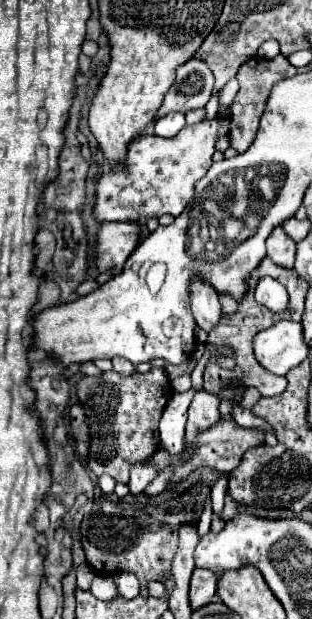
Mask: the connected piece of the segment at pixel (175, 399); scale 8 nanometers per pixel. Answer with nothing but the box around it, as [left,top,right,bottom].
[160,388,196,454]

